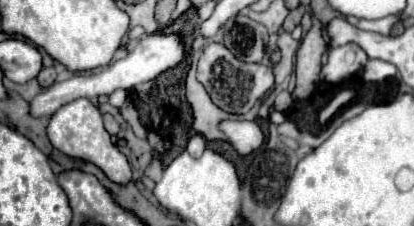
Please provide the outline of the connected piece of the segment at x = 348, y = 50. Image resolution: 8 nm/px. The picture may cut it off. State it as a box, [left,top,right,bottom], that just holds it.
[321,45,367,83]

